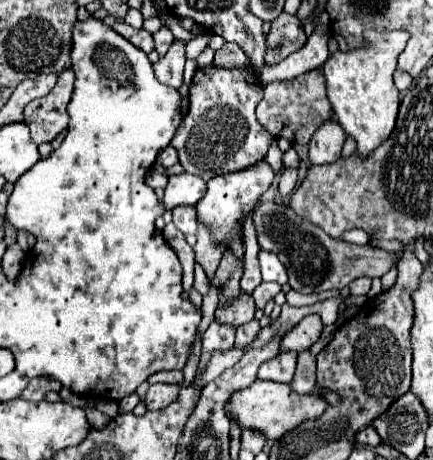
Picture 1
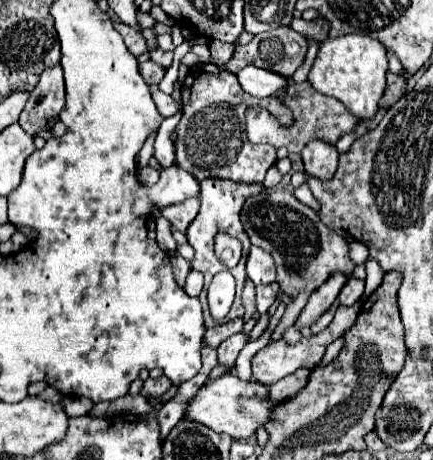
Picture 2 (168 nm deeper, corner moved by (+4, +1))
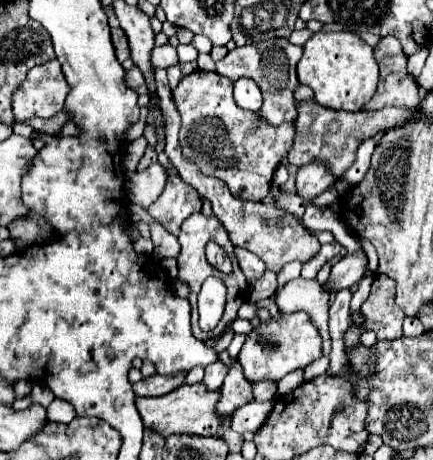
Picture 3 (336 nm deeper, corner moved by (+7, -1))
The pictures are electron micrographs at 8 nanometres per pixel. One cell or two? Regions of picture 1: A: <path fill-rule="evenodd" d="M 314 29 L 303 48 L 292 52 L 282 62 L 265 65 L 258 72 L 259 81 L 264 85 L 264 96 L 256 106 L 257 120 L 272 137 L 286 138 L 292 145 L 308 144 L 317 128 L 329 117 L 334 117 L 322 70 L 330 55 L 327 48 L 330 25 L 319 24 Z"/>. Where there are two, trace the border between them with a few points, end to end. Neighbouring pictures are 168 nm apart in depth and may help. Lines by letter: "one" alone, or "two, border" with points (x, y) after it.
A: two, border (321, 67), (315, 67), (292, 79), (272, 80), (264, 85)

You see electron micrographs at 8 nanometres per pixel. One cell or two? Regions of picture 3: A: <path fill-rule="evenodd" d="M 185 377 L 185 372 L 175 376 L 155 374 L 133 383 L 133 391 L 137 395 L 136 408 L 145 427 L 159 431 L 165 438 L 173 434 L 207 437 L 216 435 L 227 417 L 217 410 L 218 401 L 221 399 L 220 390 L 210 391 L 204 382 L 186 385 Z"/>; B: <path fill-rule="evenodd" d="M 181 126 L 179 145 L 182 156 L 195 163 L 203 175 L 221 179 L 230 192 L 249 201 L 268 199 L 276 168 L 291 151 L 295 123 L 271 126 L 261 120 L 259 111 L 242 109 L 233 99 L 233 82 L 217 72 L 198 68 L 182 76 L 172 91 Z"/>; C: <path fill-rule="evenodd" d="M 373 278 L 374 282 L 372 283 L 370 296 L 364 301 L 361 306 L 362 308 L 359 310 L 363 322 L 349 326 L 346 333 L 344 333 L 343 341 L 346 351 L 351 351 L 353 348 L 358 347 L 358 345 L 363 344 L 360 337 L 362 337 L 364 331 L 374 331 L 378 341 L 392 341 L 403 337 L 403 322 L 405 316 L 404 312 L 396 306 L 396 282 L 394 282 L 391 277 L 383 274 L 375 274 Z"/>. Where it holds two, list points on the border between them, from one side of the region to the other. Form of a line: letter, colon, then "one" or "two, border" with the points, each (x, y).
A: two, border (183, 384), (159, 396), (137, 397)
B: one
C: one

